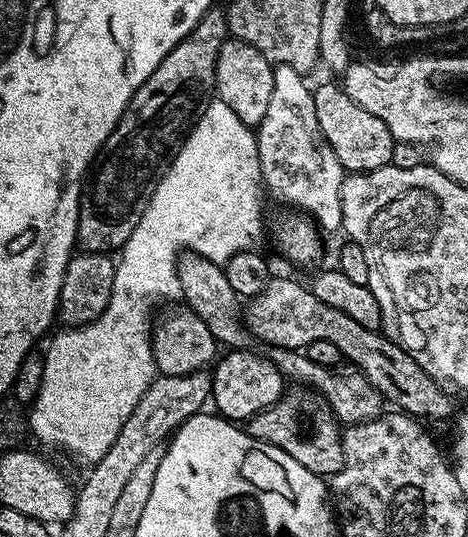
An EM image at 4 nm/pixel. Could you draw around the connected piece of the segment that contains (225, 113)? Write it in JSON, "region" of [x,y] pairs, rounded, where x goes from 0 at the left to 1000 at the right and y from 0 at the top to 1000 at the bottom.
{"region":[[[451,184],[440,209],[406,242],[393,270],[374,285],[363,311],[333,345],[291,426],[282,426],[282,441],[274,441],[256,464],[244,492],[239,553],[222,583],[177,609],[132,613],[109,635],[107,648],[94,654],[85,732],[60,765],[60,795],[71,816],[75,810],[85,823],[160,847],[182,866],[209,862],[214,851],[239,836],[239,821],[256,814],[265,784],[282,777],[282,762],[291,762],[299,739],[338,698],[329,654],[321,646],[321,570],[335,557],[378,559],[387,551],[380,484],[391,471],[412,471],[479,493],[504,479],[504,471],[545,466],[560,445],[560,363],[564,371],[549,250],[513,225],[474,184]]]}

